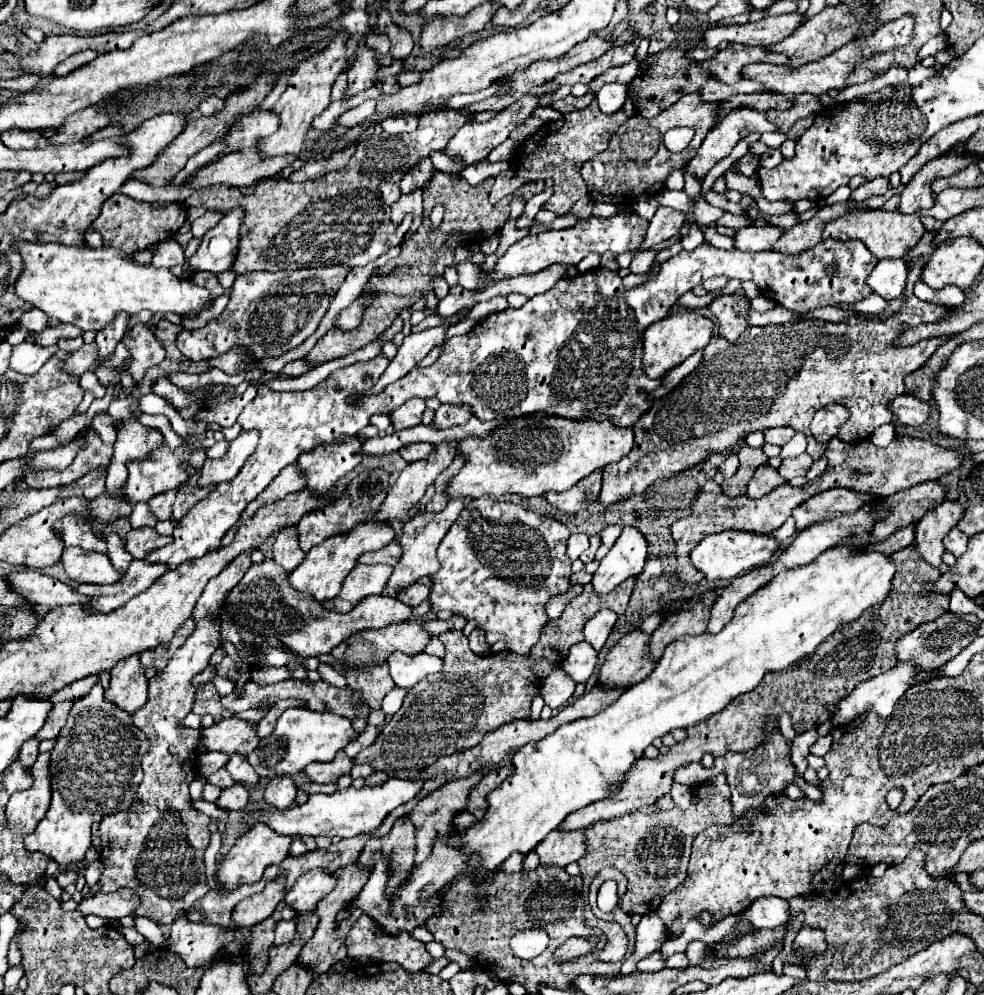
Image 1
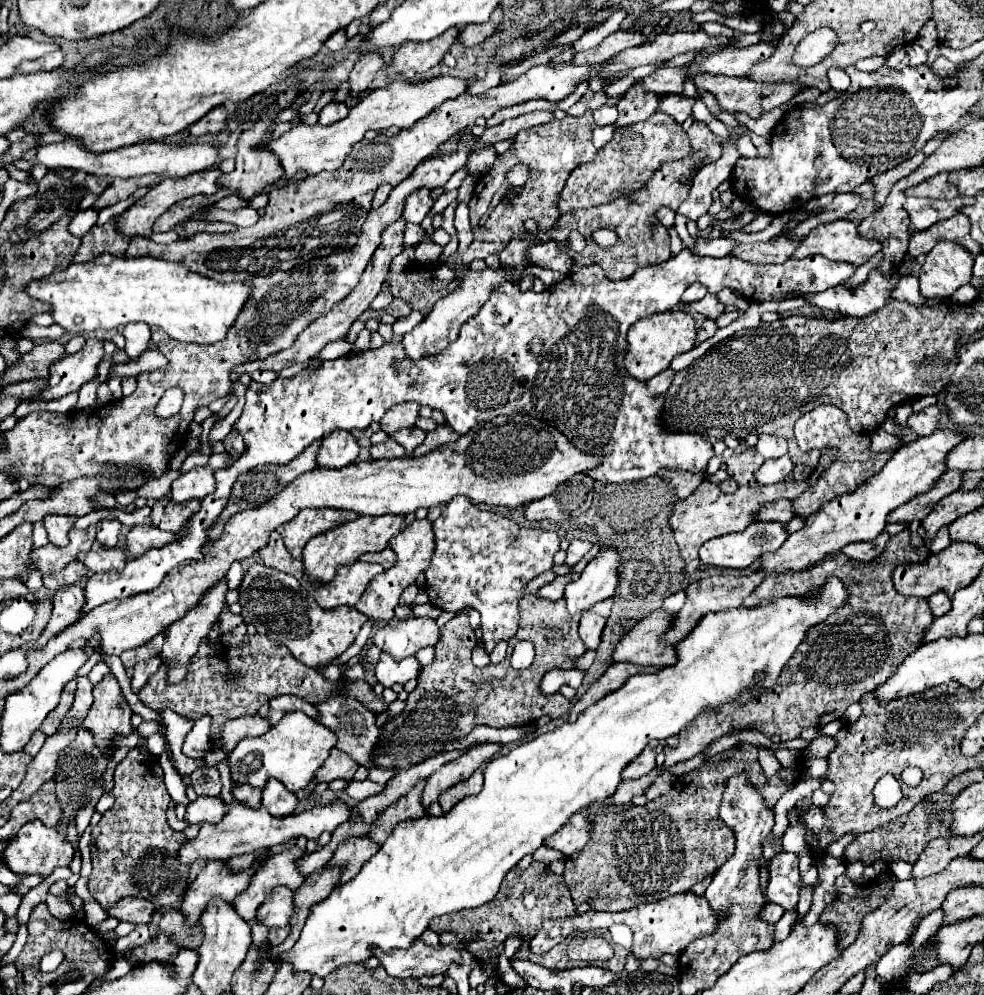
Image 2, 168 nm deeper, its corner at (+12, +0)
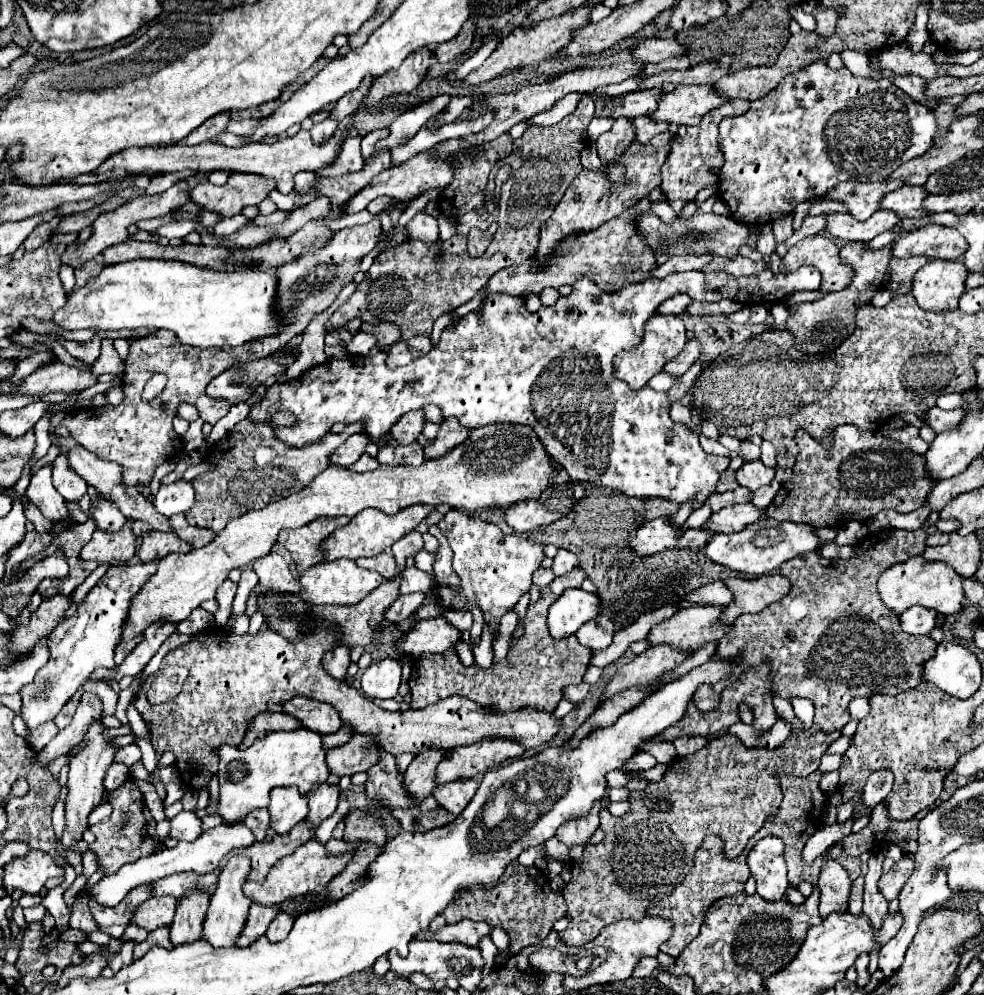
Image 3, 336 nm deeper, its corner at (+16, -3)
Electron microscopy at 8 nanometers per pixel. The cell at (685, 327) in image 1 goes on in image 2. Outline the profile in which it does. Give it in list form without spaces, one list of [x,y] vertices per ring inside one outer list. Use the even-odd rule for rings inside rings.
[[[668,310],[664,314],[652,314],[648,318],[638,320],[628,332],[628,350],[624,356],[624,368],[636,380],[648,380],[670,368],[674,356],[688,352],[694,348],[696,326],[688,312],[684,310]]]

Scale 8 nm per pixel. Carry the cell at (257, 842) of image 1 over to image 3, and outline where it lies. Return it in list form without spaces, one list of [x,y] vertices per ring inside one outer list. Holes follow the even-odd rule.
[[[194,887],[188,891],[188,895],[180,897],[180,905],[176,907],[176,915],[170,925],[172,945],[194,943],[200,939],[200,927],[208,909],[208,897],[210,893],[202,891],[202,887]]]

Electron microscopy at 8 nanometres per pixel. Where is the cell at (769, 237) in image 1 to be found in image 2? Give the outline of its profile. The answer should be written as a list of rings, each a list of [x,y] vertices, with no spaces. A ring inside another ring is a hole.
[[[716,238],[716,240],[698,240],[690,252],[692,254],[698,254],[698,256],[710,256],[710,258],[720,258],[720,256],[726,256],[738,242],[734,240],[726,240],[726,238]]]

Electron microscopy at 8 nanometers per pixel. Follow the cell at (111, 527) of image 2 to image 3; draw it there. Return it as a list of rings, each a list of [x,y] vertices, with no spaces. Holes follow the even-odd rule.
[[[100,495],[100,503],[96,507],[96,511],[92,513],[92,519],[96,521],[98,529],[104,531],[104,533],[116,533],[120,527],[124,527],[124,521],[128,521],[114,503],[106,501],[102,495]]]

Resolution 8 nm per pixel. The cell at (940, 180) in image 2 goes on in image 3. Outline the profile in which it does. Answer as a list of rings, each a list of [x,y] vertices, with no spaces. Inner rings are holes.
[[[902,185],[900,189],[888,193],[880,207],[882,209],[890,209],[894,213],[898,213],[900,217],[914,217],[914,219],[920,219],[924,217],[924,199],[926,199],[928,191],[924,191],[924,185],[920,187],[908,187],[908,185]]]

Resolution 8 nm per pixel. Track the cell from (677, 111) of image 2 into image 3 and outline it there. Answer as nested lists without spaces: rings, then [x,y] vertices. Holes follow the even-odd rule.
[[[640,115],[634,119],[634,127],[636,127],[636,141],[648,143],[654,135],[668,131],[670,123],[652,123],[652,119],[648,119],[648,115]]]

